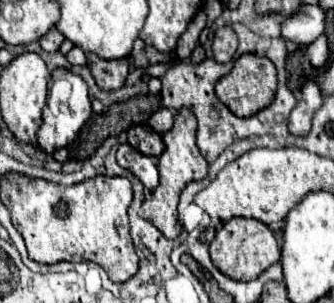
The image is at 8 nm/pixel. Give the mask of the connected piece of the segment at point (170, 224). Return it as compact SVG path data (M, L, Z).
M182 108L176 114L174 120L174 128L168 130L166 134L162 134L164 138L164 152L158 156L158 172L160 172L160 184L156 190L152 190L152 200L144 202L142 206L142 218L152 222L166 238L174 240L180 234L180 226L178 226L178 214L176 214L176 206L180 200L180 194L184 190L184 186L192 180L202 180L208 176L208 162L206 158L200 154L198 146L196 146L196 116L190 108Z

